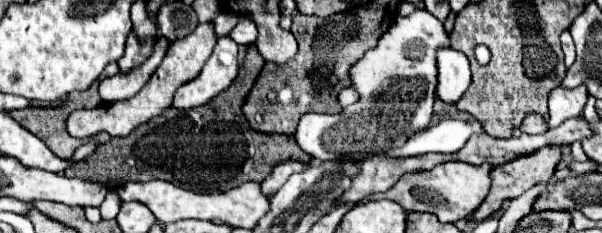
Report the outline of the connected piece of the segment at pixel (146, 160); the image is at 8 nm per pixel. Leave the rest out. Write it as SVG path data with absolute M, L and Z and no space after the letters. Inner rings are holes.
M251 44L247 48L245 60L239 68L235 82L219 96L215 96L207 106L199 106L191 110L167 108L161 116L135 128L135 132L131 132L127 140L111 138L111 142L99 146L91 156L69 166L65 170L65 176L95 180L107 186L119 186L121 182L133 182L133 180L137 182L165 180L183 188L219 186L219 192L223 192L223 190L237 188L247 180L261 182L273 164L279 164L287 158L311 162L311 158L303 154L301 148L295 144L293 136L283 136L283 134L267 136L251 130L251 126L247 124L241 106L249 90L253 88L261 68L263 68L263 56L259 56L259 50ZM215 150L217 154L213 154Z

